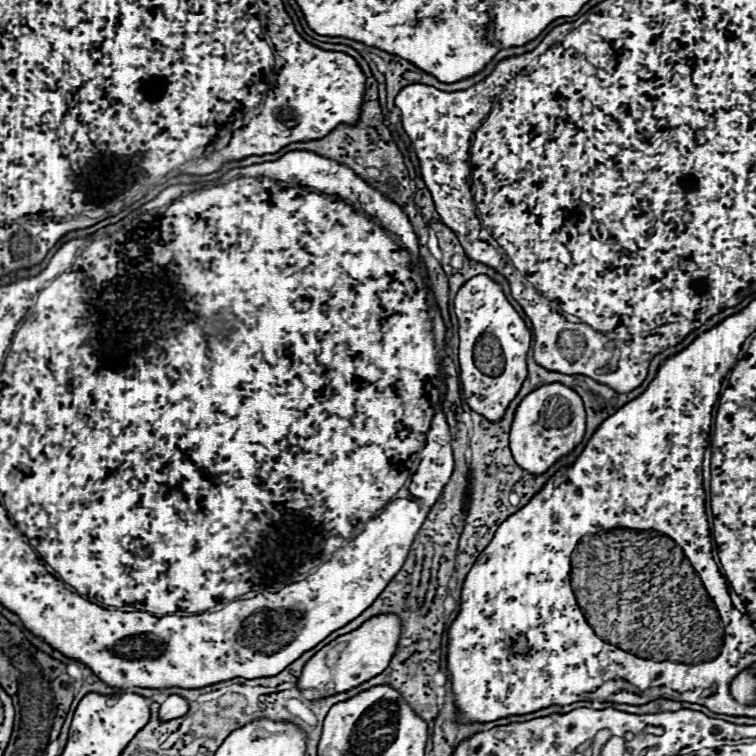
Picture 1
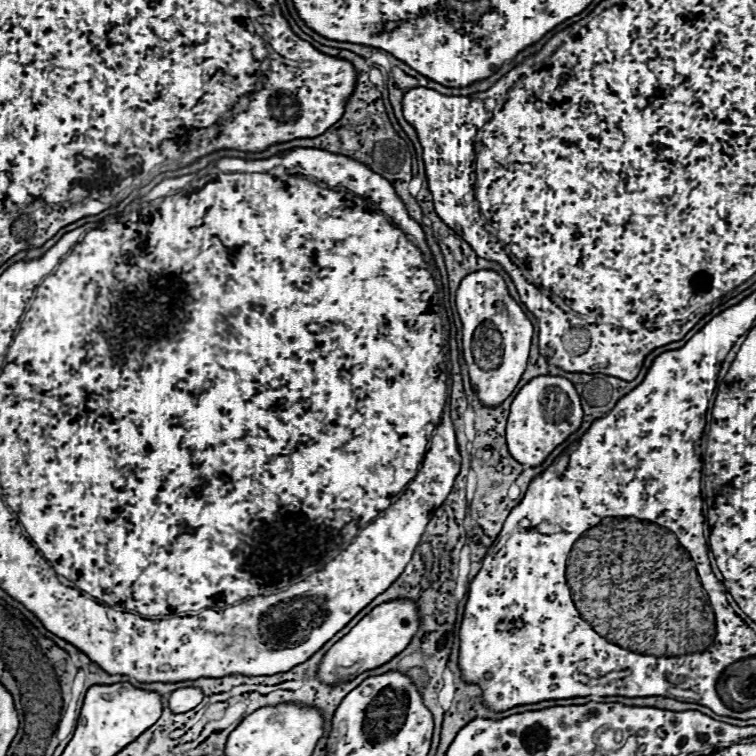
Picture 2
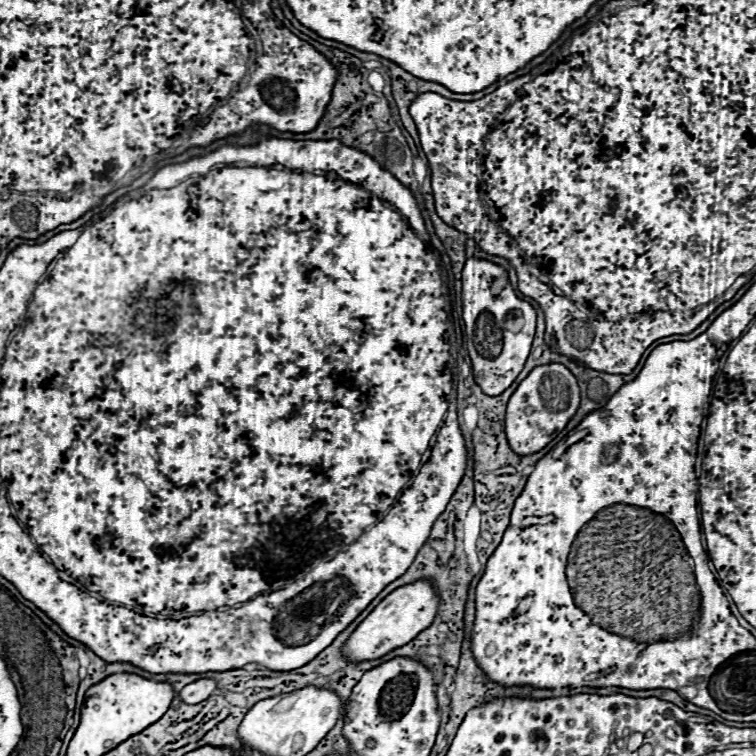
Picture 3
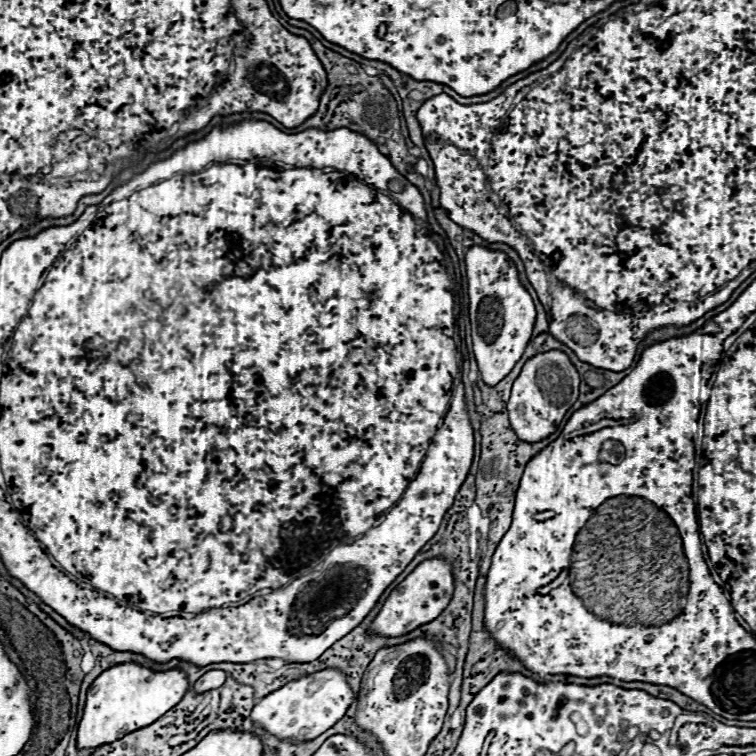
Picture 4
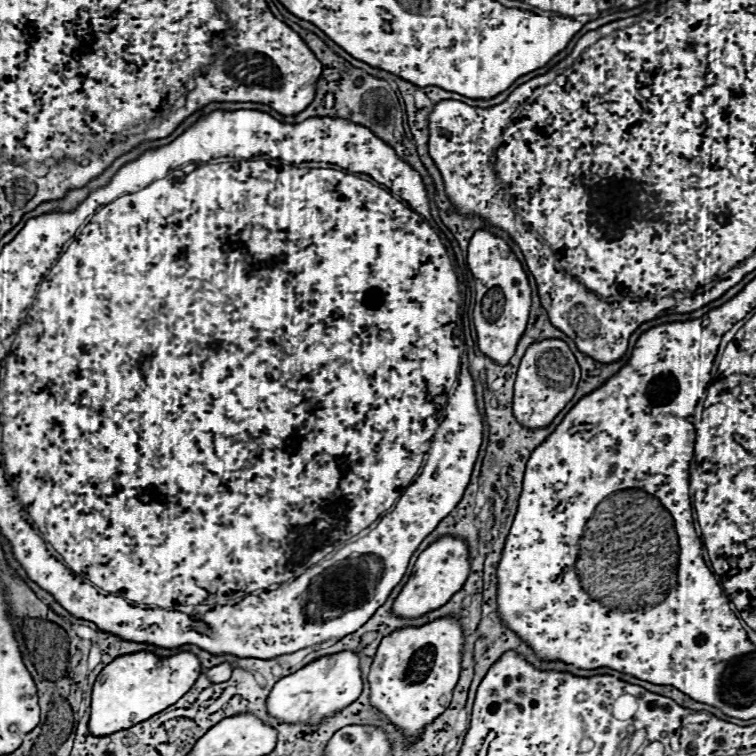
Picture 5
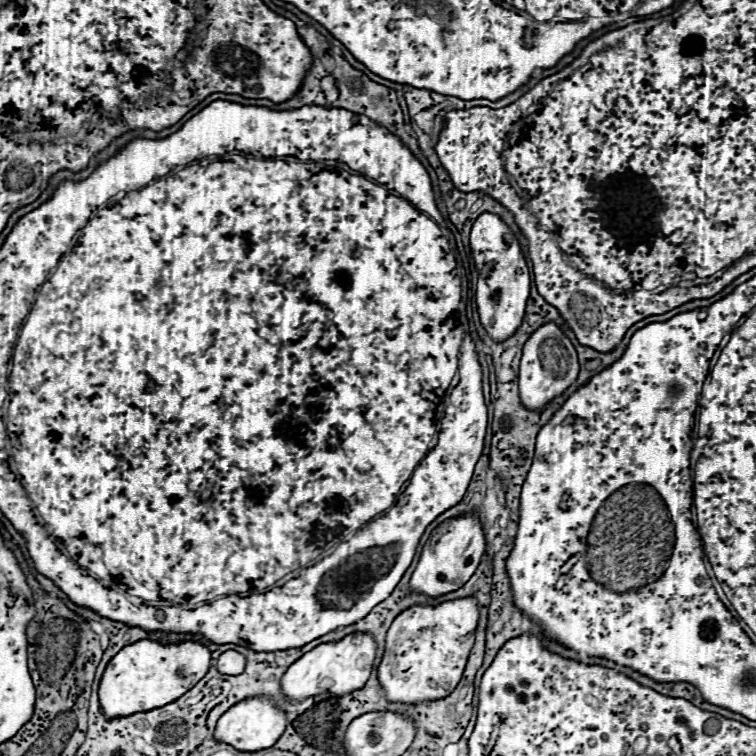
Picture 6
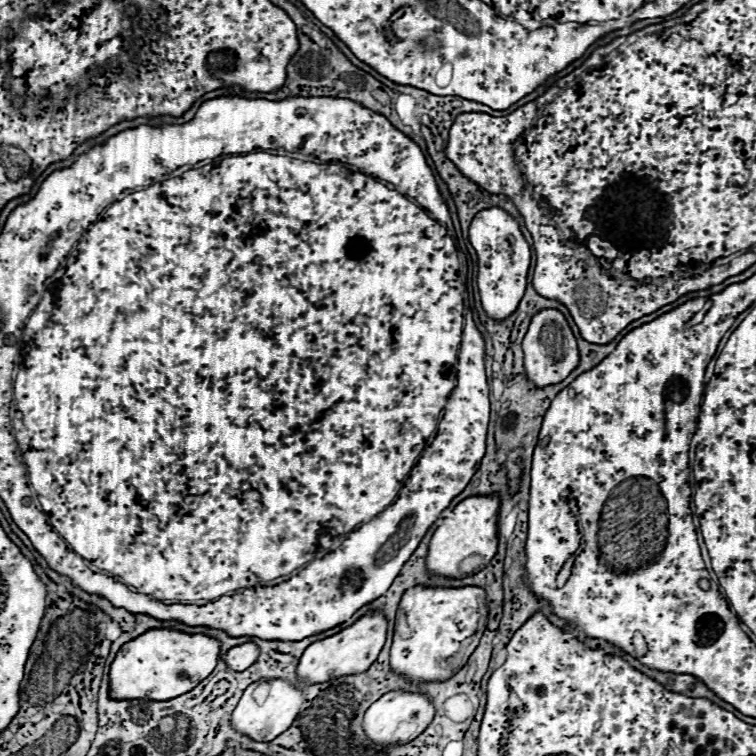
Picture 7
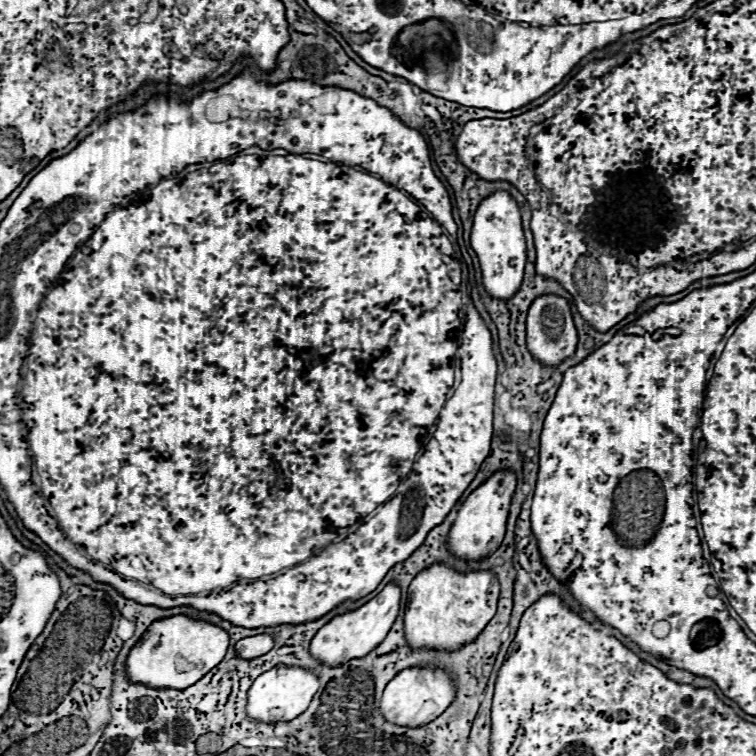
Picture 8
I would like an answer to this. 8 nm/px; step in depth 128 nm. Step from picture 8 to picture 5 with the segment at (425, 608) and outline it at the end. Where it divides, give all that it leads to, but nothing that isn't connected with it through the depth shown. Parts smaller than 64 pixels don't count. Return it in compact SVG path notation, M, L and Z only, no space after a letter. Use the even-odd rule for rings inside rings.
M446 616L422 626L406 626L382 638L370 666L370 702L384 712L404 734L408 742L416 738L426 724L440 716L460 678L464 654L464 630L458 616Z

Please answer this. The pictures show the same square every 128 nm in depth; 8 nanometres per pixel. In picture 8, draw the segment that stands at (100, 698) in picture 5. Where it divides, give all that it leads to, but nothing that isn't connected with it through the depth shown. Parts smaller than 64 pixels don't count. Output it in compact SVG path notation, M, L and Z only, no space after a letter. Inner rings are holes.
M186 614L160 618L148 626L138 644L130 650L130 656L126 660L126 674L132 682L156 688L184 690L198 682L214 666L218 666L224 660L228 646L228 632L206 620L196 620Z

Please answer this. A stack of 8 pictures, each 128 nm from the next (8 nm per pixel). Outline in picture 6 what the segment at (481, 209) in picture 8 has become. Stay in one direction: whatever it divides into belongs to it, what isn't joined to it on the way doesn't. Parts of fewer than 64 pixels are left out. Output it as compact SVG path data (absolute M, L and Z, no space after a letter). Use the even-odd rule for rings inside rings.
M484 212L476 218L470 234L470 248L474 254L476 268L480 272L476 288L480 322L492 340L502 342L516 332L516 328L524 318L524 306L530 294L530 276L526 258L510 226L498 214L492 212Z

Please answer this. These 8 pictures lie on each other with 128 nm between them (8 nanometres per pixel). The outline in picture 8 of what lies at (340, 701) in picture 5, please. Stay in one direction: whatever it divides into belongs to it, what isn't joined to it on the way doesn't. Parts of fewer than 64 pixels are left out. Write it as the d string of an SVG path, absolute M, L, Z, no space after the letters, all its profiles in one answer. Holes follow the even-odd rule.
M390 582L378 596L368 600L364 606L356 610L346 610L344 614L334 616L326 626L322 626L318 634L312 638L310 652L314 654L314 658L328 666L338 666L352 658L366 656L384 640L384 636L388 634L398 616L398 608L400 608L400 586L396 582Z

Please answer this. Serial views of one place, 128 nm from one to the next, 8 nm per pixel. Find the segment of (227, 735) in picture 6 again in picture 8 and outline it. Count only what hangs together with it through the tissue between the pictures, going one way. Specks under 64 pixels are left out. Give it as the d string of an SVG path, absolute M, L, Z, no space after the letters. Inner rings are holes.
M274 666L272 670L260 674L248 690L248 706L246 712L250 718L262 722L278 722L278 720L292 720L302 714L308 704L312 702L316 690L320 688L320 678L314 670L300 668L300 666Z

